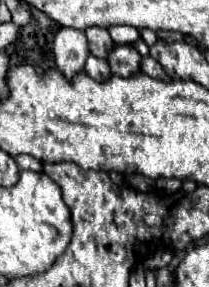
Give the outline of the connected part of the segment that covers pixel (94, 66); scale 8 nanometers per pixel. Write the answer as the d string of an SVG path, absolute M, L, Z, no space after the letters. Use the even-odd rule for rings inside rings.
M90 54L88 60L86 60L84 72L86 72L88 76L92 76L94 80L106 80L106 78L112 74L108 62L106 62L104 58L96 58L96 56L92 56L92 54Z

